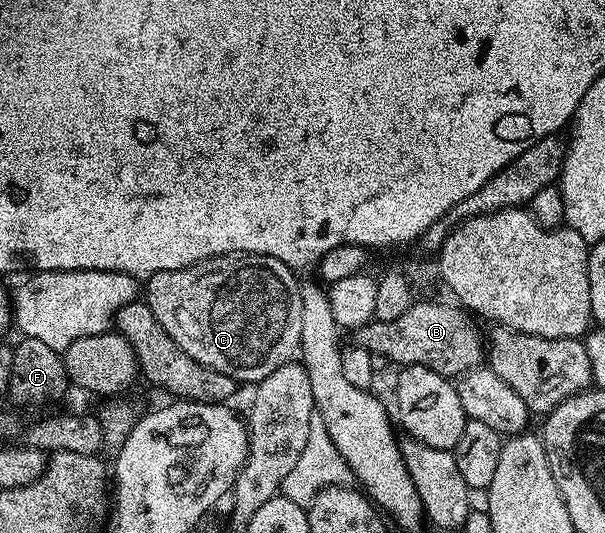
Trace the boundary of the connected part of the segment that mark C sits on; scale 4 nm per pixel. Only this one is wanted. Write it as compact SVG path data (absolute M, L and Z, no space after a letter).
M222 254L220 258L206 257L202 262L194 262L192 266L185 268L158 270L152 278L146 279L145 301L147 307L153 312L153 316L157 316L157 324L161 324L161 328L165 328L165 332L169 332L169 336L173 336L173 340L177 340L181 349L189 352L189 356L193 356L193 360L205 364L205 368L225 372L225 376L235 379L236 383L258 384L265 376L269 376L269 372L277 372L277 368L281 368L285 363L292 361L299 349L301 320L305 313L305 307L303 304L304 291L299 290L299 282L295 278L298 278L296 271L271 254Z

